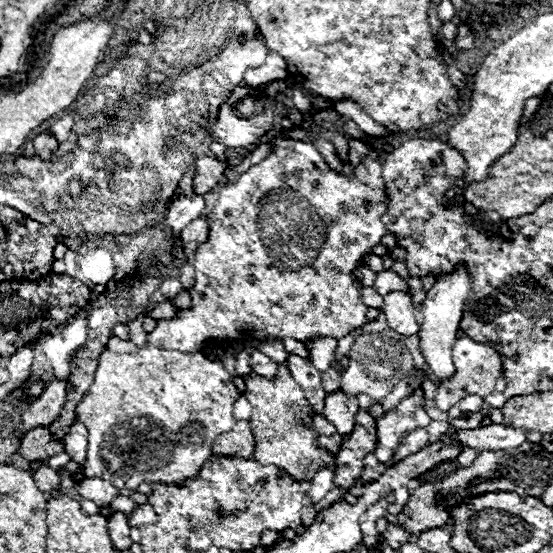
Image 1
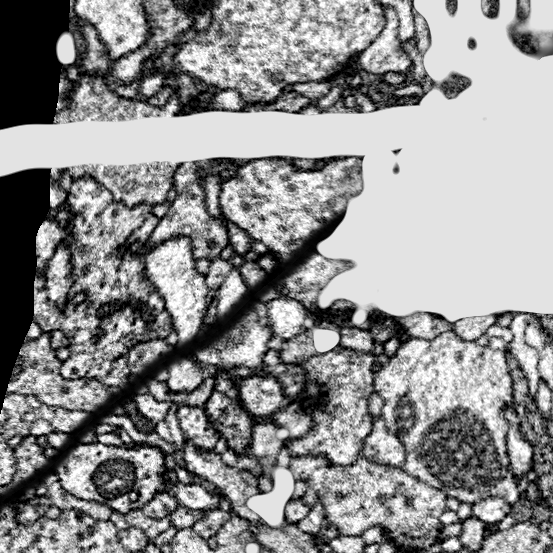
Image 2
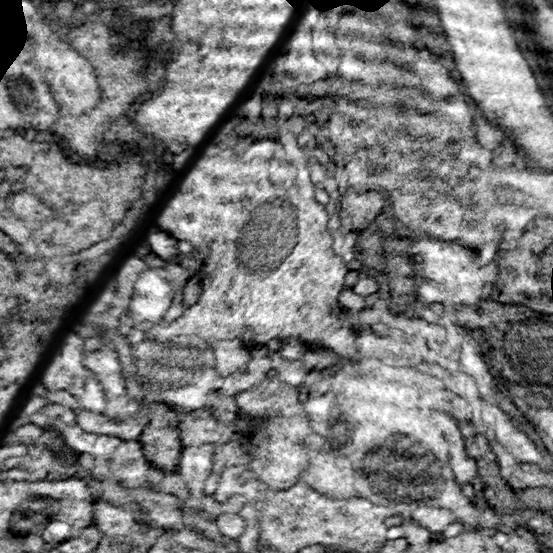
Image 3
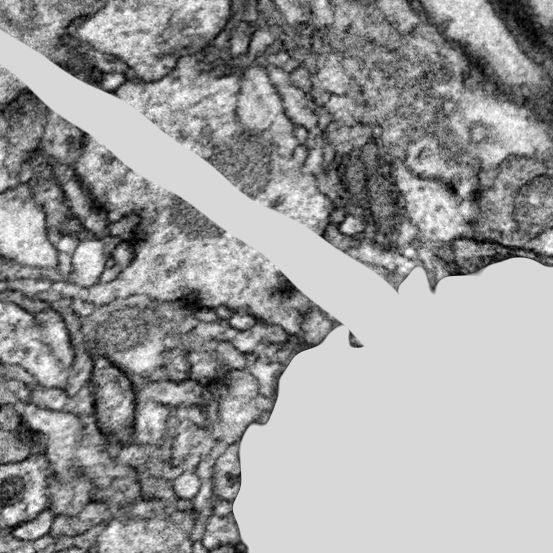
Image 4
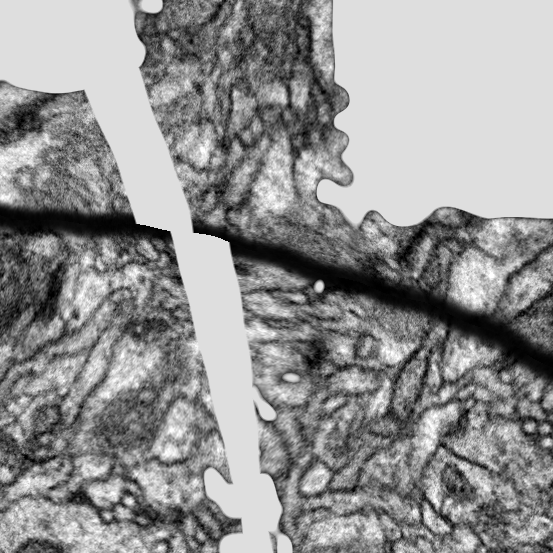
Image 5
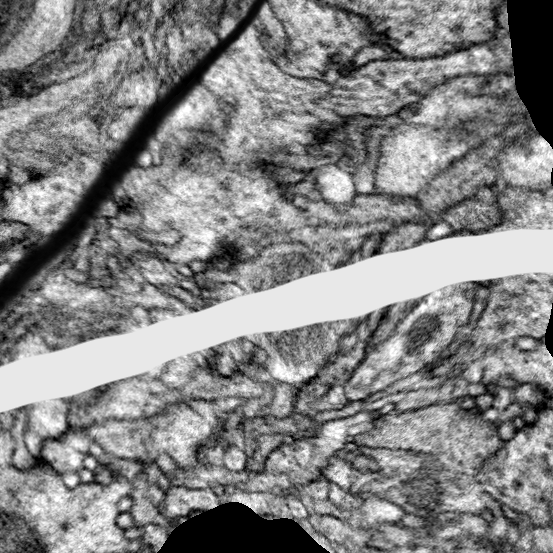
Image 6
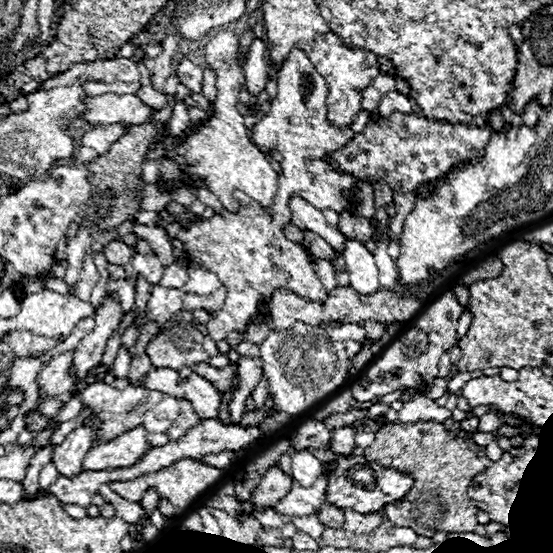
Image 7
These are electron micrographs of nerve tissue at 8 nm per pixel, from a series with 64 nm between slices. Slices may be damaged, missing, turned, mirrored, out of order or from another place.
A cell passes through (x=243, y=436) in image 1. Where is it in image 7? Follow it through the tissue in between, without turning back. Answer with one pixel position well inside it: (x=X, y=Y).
(x=125, y=452)

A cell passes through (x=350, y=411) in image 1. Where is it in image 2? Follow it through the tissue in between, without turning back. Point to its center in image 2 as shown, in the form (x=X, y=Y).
(x=261, y=396)

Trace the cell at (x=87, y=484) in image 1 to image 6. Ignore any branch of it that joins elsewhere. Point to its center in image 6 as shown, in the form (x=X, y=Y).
(x=48, y=414)

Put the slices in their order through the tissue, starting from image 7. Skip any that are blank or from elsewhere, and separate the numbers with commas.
7, 6, 5, 4, 3, 2, 1

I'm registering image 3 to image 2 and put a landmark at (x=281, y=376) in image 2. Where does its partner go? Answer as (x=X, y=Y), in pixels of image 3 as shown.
(x=215, y=413)

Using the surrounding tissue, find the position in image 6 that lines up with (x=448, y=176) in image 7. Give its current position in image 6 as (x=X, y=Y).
(x=432, y=97)

